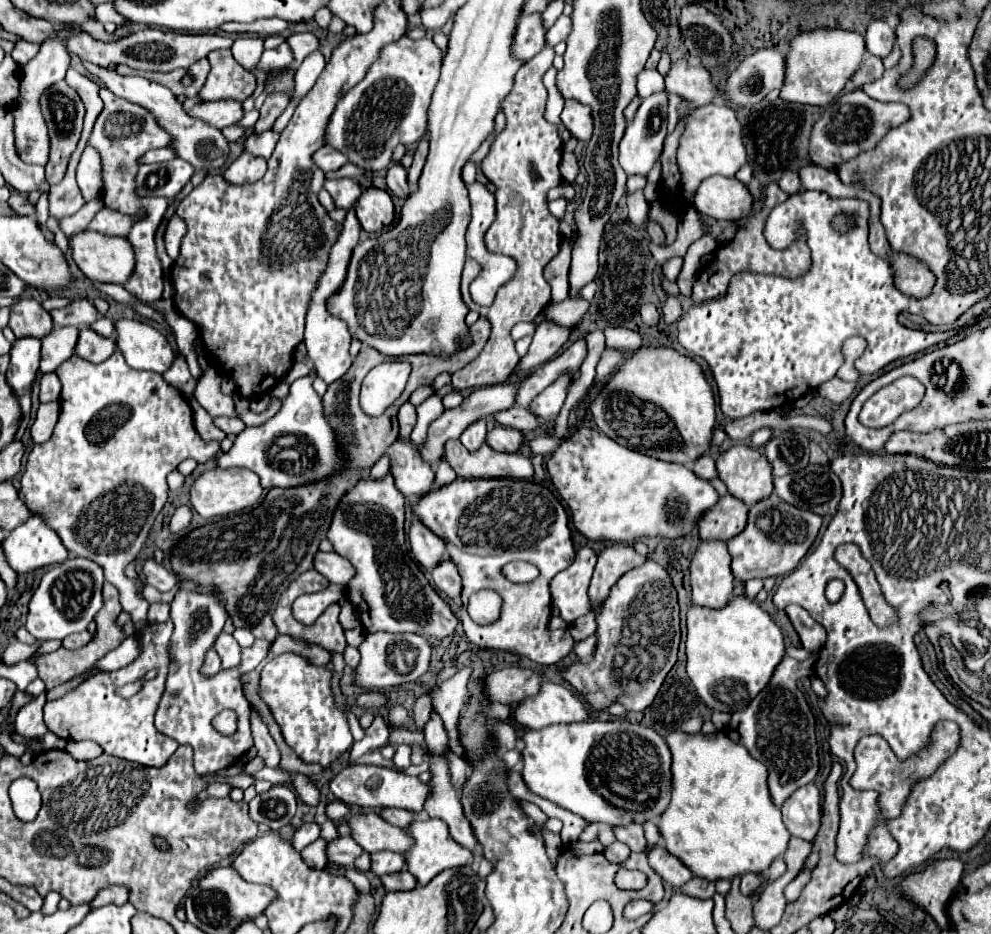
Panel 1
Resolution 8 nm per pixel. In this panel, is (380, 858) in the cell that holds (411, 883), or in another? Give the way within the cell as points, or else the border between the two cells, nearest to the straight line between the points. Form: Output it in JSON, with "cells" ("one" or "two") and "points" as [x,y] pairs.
{"cells":"two","points":[[380,876],[393,873],[400,873],[401,871],[403,871],[404,868],[406,868]]}

